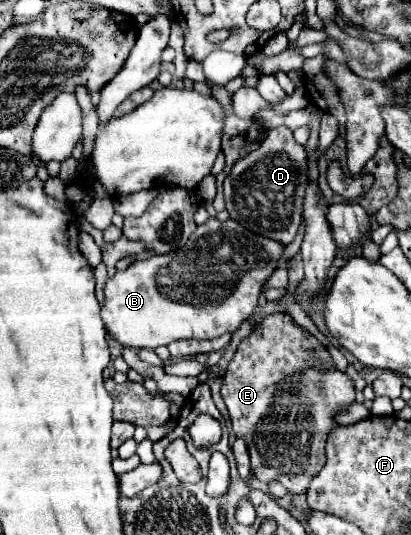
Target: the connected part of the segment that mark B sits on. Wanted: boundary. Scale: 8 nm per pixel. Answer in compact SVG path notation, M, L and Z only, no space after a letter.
M210 217L190 235L184 247L166 255L148 257L146 261L136 261L126 271L116 271L114 277L106 279L104 305L102 305L102 321L106 325L106 331L122 347L136 347L136 349L140 347L156 349L158 345L168 345L178 339L192 339L192 337L214 339L224 333L234 333L240 327L240 323L254 313L260 289L270 279L282 249L284 245L278 245L276 241L270 241L262 235L244 229L234 219L220 223L218 219Z

